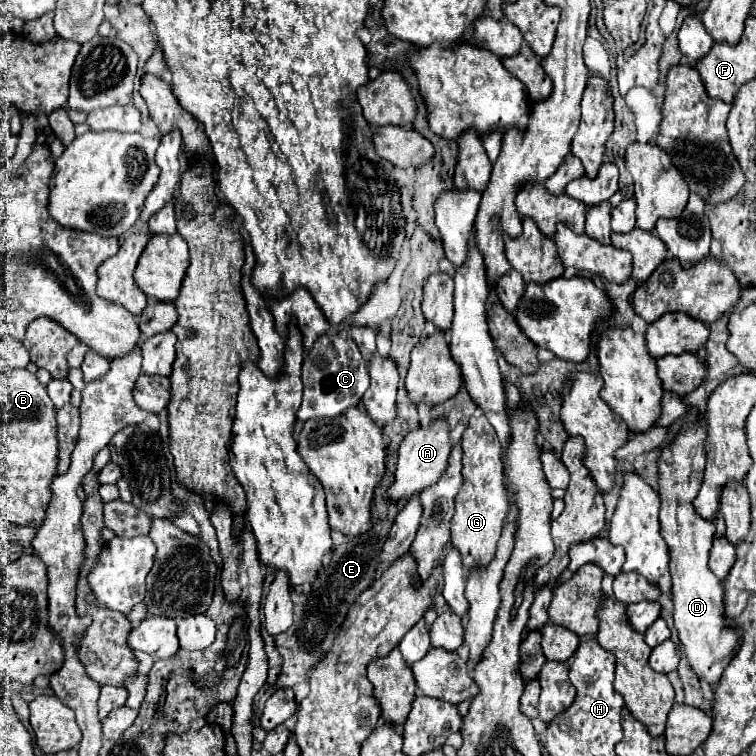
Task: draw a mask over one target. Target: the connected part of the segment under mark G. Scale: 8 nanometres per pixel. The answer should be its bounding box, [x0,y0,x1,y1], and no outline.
[450,417,508,569]

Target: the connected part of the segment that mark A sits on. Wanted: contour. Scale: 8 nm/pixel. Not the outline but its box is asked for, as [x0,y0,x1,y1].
[386,419,450,505]

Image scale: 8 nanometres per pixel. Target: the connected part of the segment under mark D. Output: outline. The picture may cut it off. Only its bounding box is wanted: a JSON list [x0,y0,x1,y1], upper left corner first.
[658,423,738,685]

